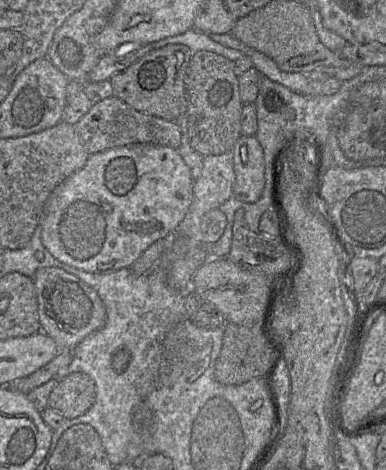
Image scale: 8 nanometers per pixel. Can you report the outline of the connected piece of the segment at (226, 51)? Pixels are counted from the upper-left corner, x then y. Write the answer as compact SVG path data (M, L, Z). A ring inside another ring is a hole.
M193 28L187 30L183 34L167 37L155 43L149 44L153 45L153 49L160 49L167 45L174 44L185 45L192 51L192 53L197 51L209 51L221 55L232 62L244 57L241 52L224 47L221 44L213 41L207 34Z

